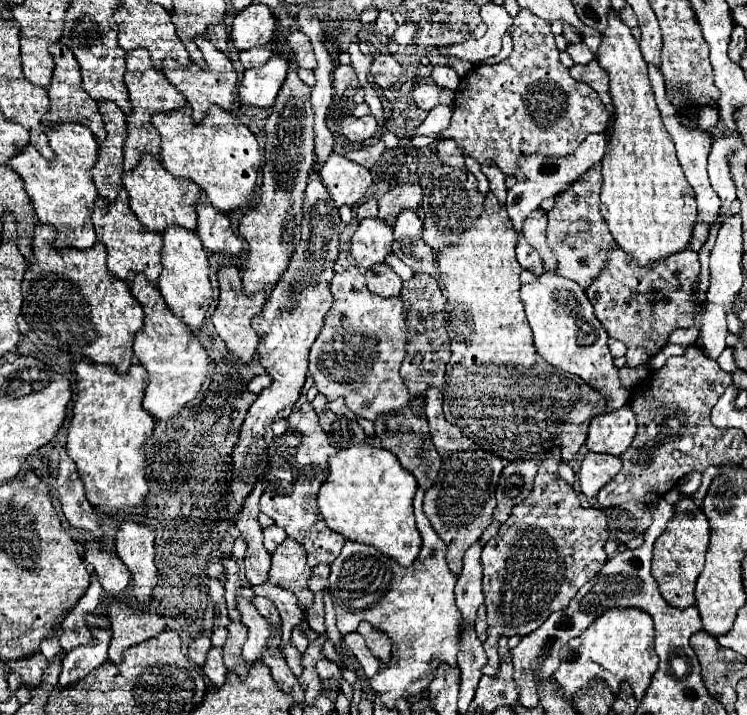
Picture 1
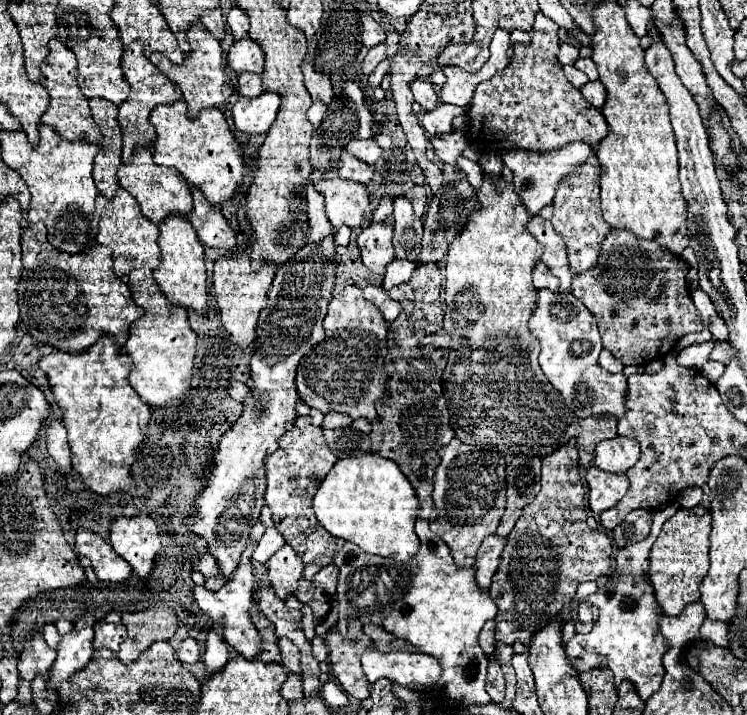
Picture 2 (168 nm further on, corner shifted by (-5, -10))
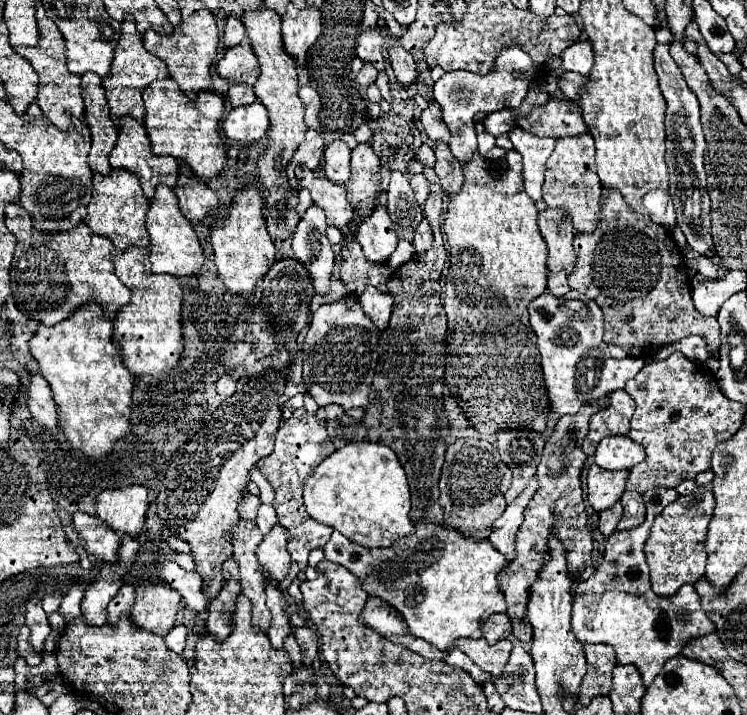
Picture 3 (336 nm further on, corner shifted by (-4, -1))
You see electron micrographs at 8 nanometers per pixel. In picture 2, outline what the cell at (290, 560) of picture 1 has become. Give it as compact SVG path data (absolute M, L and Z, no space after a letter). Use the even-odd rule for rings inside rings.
M279 548L265 565L268 569L268 580L281 600L285 600L289 594L293 594L293 590L297 590L297 582L303 576L303 562L295 552L291 550L281 552ZM283 558L295 558L295 560L283 560Z

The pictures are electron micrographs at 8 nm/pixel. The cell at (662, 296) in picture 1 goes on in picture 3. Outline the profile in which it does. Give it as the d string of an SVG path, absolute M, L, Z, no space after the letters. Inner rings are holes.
M606 189L602 191L600 223L598 223L598 227L596 227L594 233L590 233L590 235L578 235L578 237L574 239L574 251L576 251L576 263L574 263L574 271L568 275L568 285L570 285L574 291L580 291L580 293L584 293L586 297L590 297L592 301L596 301L598 307L602 309L602 313L604 313L604 341L606 341L606 343L612 343L612 345L622 347L630 357L640 357L640 359L644 359L644 357L650 357L650 355L658 353L658 351L660 351L664 345L668 345L668 343L676 343L676 341L680 341L680 339L684 339L684 337L688 337L688 335L702 335L702 337L706 339L706 343L708 343L708 349L710 349L712 353L718 351L718 347L720 347L721 344L720 325L718 325L716 317L704 317L704 315L700 315L700 313L696 311L696 307L694 307L694 303L692 303L692 285L690 285L690 281L688 281L686 257L684 257L684 253L680 251L680 247L676 245L676 241L672 239L672 233L670 233L668 229L664 229L662 225L656 225L654 221L650 221L650 217L644 217L644 215L638 215L638 213L630 211L620 193L616 193L616 191L606 191Z

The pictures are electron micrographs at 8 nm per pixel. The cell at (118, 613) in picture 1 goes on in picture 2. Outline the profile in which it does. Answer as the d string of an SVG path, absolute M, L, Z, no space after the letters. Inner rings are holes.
M153 604L141 612L123 612L127 640L117 656L123 664L131 664L143 650L157 640L169 640L177 630L177 614L169 604Z

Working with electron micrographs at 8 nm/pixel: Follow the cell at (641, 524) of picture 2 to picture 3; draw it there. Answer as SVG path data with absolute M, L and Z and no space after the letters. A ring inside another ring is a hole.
M626 491L622 495L622 505L624 505L624 515L622 515L620 523L618 523L618 531L626 531L626 529L638 527L644 521L644 517L646 517L642 495L634 493L634 491Z

